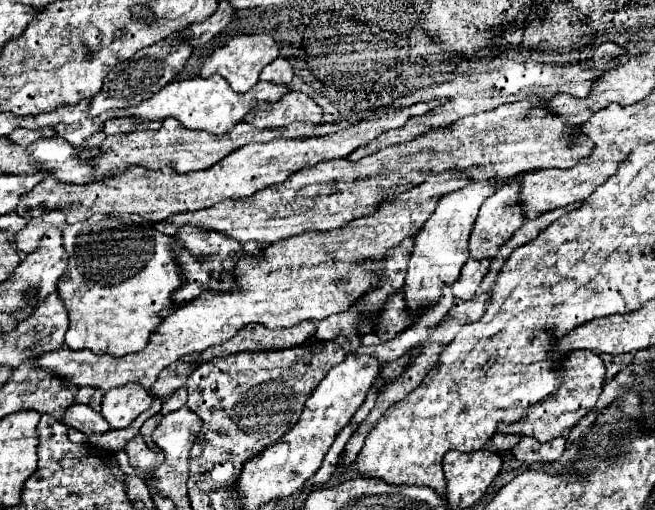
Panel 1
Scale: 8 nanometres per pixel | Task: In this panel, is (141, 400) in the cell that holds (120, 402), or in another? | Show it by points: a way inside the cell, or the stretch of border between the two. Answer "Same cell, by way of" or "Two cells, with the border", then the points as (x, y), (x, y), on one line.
Same cell, by way of (127, 390)

